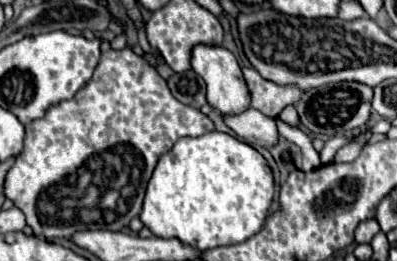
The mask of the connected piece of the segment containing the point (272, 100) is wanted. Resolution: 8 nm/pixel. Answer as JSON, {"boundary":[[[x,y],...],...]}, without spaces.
{"boundary":[[[243,68],[243,80],[251,94],[251,106],[269,118],[277,118],[287,106],[297,106],[299,96],[303,94],[293,84],[277,86],[273,82],[263,80],[253,68]]]}

